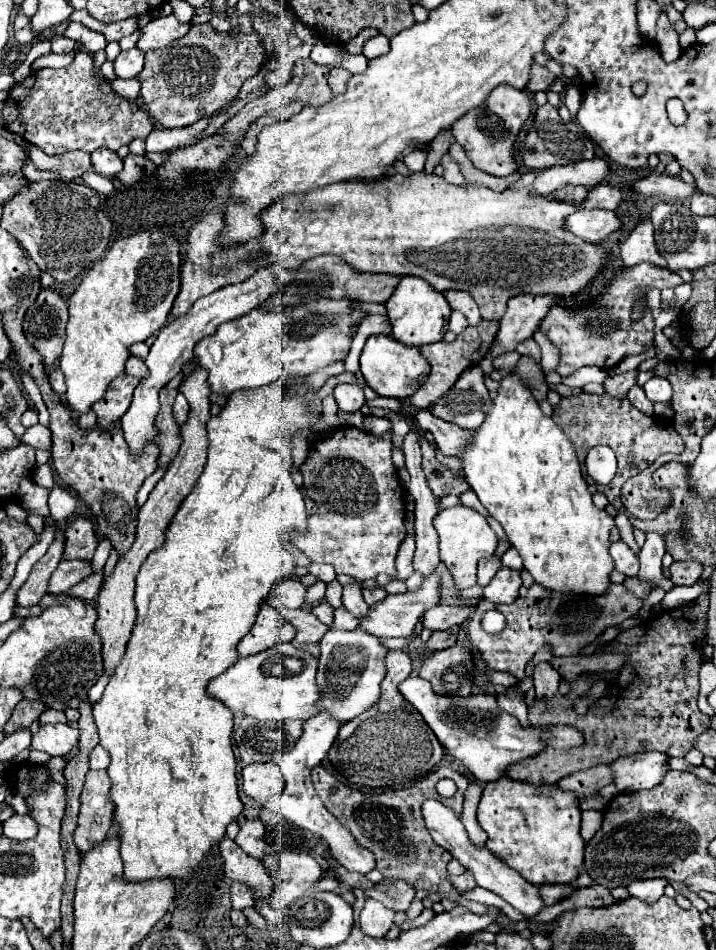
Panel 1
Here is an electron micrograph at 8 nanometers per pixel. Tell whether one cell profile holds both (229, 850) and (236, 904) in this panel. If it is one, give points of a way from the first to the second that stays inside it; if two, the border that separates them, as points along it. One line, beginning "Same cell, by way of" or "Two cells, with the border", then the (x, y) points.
Two cells, with the border (232, 882), (239, 881), (242, 882), (244, 885), (247, 885), (253, 891), (254, 903)

